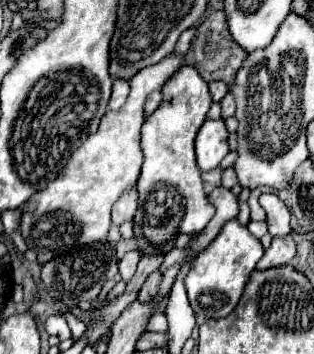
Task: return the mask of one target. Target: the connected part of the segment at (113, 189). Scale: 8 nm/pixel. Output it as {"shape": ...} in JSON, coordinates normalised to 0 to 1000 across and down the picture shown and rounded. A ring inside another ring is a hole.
{"shape":[[[535,155],[510,178],[439,201],[414,223],[414,268],[376,314],[338,314],[318,359],[287,381],[204,466],[204,483],[153,517],[140,540],[115,540],[70,585],[70,669],[89,703],[115,709],[121,743],[197,720],[248,692],[338,681],[350,647],[350,596],[369,562],[414,528],[433,523],[446,494],[446,460],[459,455],[446,421],[446,359],[465,336],[452,297],[490,251],[510,251],[580,184],[567,155]]]}

